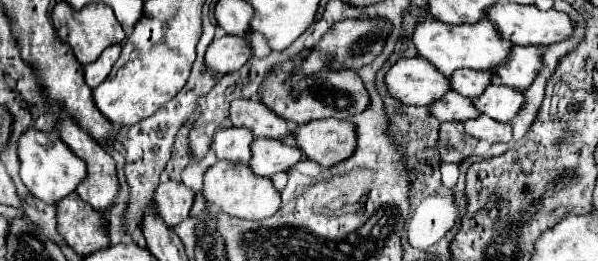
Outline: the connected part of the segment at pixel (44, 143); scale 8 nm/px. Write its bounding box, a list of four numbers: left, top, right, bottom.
[18,130,86,204]

